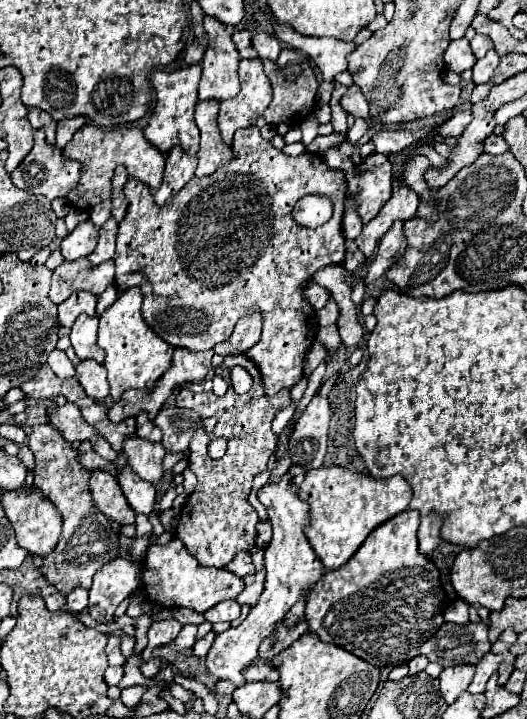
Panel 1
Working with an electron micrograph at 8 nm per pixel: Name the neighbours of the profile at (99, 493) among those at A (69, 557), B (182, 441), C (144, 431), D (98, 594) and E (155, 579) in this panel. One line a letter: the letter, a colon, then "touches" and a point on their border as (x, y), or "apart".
A: touches (92, 503)
B: apart
C: apart
D: apart
E: apart

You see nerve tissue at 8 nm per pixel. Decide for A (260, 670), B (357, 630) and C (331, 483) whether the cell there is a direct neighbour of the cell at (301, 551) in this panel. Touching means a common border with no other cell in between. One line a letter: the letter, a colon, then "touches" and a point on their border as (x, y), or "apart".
A: touches (244, 667)
B: touches (316, 583)
C: touches (308, 526)

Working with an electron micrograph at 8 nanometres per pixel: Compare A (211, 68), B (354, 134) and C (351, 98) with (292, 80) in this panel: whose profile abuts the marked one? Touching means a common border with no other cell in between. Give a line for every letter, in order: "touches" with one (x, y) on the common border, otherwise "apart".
A: apart
B: apart
C: apart

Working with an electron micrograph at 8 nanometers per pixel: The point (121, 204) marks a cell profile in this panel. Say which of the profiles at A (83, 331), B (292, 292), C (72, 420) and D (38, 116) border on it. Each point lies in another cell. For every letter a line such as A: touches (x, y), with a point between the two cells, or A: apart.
A: apart
B: touches (127, 205)
C: apart
D: apart

